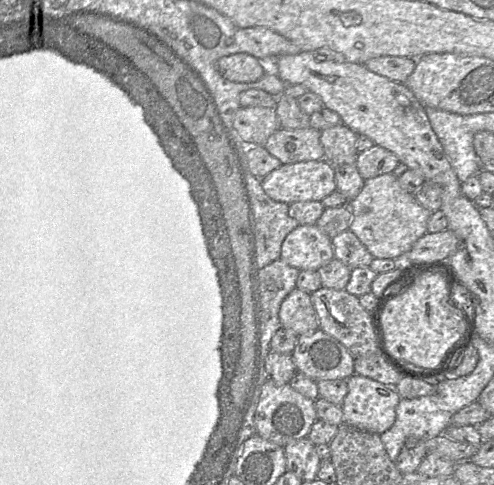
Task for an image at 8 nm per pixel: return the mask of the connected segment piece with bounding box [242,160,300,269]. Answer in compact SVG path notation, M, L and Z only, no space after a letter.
M242 160L248 189L253 207L253 225L256 237L256 251L257 251L257 269L261 269L273 261L281 258L281 247L286 236L298 227L299 222L289 215L289 204L273 200L267 195L263 186L261 178L255 177L249 167L248 160Z

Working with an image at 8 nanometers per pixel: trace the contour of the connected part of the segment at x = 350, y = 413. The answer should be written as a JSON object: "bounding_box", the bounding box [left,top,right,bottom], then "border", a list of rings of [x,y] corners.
{"bounding_box":[341,373,401,435],"border":[[[355,373],[347,378],[347,386],[348,392],[341,405],[343,423],[379,435],[391,428],[396,419],[396,407],[401,399],[395,387]]]}

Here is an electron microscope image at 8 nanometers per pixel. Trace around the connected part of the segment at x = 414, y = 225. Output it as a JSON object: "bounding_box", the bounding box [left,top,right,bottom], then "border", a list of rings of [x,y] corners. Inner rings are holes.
{"bounding_box":[348,173,431,259],"border":[[[386,173],[364,181],[361,192],[348,206],[352,212],[349,229],[358,237],[374,258],[401,259],[414,243],[427,233],[431,211],[416,200],[414,194],[405,191],[398,177]]]}

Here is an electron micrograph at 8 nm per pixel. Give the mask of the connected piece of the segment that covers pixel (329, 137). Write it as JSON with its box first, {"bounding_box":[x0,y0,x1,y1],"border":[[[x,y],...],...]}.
{"bounding_box":[320,123,358,164],"border":[[[343,123],[320,132],[320,142],[324,149],[324,159],[331,164],[356,163],[358,134]]]}

